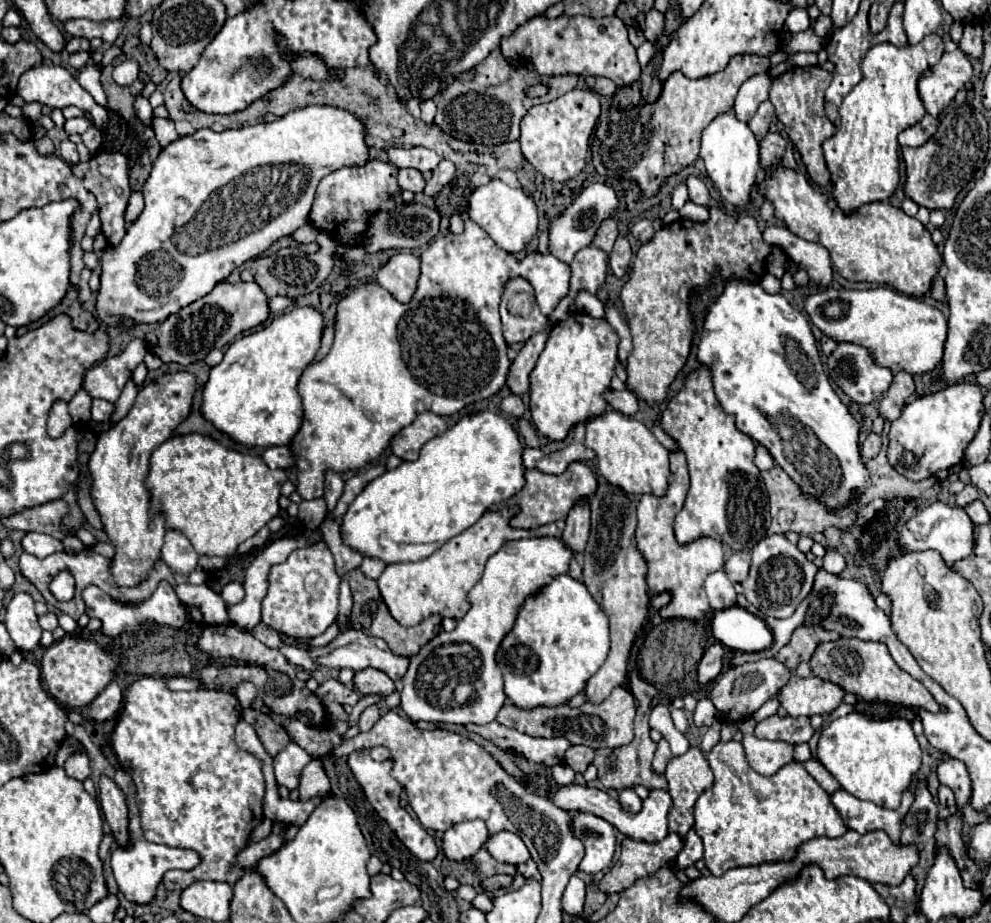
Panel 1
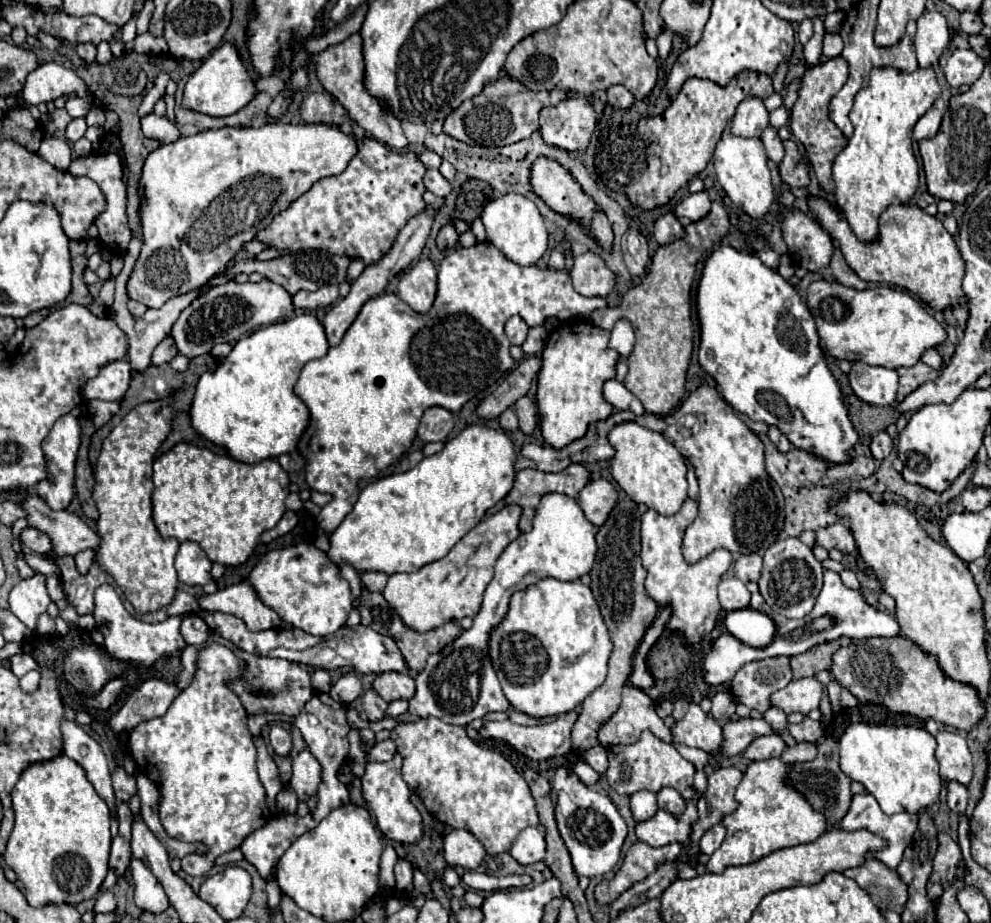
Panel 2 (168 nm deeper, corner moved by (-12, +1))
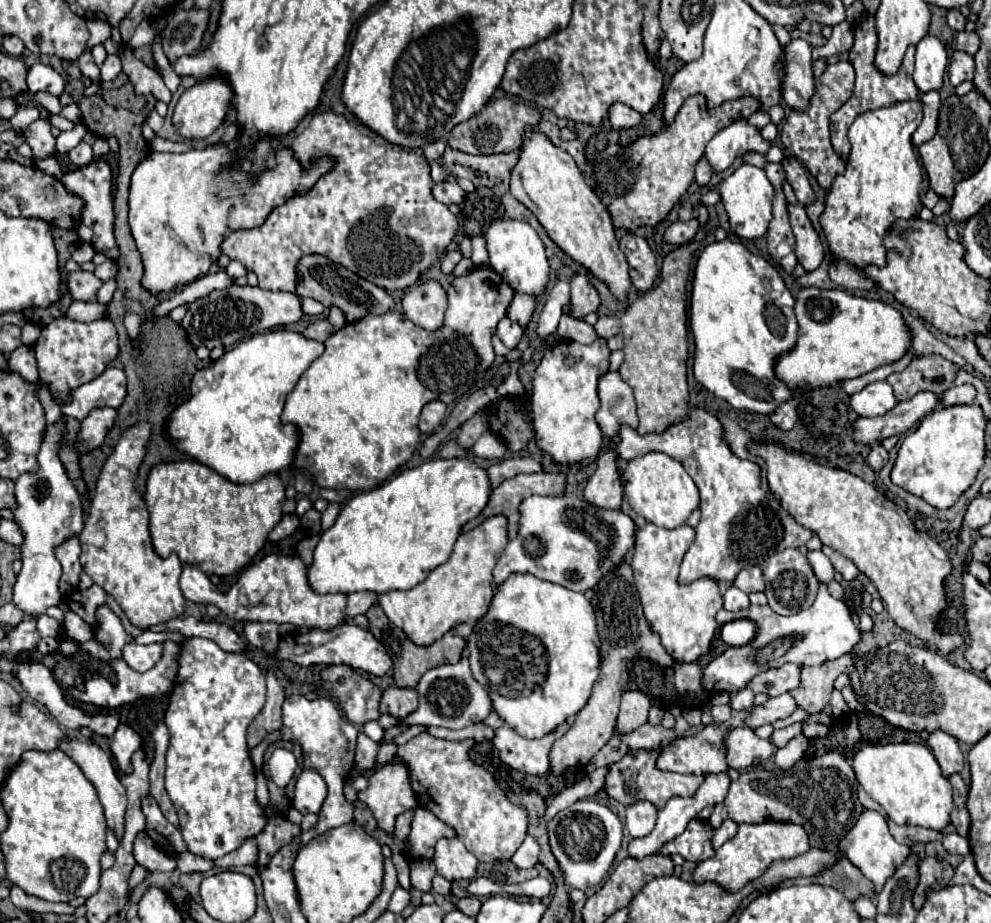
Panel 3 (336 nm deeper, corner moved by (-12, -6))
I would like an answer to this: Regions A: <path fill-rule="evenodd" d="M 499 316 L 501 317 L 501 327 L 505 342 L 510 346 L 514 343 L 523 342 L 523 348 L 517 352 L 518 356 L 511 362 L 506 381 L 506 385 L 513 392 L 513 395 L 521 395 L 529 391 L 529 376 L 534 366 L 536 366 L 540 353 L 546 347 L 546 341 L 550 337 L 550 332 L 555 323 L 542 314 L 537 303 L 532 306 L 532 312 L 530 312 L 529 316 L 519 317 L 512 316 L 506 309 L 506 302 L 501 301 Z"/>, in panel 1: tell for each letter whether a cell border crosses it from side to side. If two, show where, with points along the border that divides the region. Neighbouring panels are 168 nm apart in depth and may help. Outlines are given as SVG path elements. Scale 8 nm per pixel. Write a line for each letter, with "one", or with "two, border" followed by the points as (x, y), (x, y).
A: two, border (550, 321), (537, 332), (523, 343)

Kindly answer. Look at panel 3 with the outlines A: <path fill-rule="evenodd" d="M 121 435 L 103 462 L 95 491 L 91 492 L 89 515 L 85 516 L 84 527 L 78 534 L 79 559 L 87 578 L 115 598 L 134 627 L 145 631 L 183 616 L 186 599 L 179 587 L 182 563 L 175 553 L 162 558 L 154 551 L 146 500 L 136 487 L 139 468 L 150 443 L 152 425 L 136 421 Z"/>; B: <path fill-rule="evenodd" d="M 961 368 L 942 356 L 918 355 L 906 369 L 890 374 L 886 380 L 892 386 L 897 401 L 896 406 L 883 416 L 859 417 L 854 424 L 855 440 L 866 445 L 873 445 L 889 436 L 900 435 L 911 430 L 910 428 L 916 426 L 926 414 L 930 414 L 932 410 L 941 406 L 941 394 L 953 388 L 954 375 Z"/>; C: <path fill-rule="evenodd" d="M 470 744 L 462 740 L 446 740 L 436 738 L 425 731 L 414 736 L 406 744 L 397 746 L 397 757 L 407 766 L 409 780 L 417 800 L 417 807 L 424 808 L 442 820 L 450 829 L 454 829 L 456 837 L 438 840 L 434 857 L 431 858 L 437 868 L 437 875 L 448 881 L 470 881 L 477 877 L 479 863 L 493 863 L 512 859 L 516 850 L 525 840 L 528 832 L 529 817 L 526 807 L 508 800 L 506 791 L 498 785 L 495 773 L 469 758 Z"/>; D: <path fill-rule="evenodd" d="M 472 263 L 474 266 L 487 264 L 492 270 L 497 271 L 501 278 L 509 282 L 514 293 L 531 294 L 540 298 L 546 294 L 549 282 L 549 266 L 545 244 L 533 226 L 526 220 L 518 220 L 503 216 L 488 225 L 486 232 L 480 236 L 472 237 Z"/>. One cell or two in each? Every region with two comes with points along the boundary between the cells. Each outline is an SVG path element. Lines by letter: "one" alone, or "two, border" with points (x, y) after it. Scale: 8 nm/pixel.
A: one
B: two, border (940, 394), (929, 390), (918, 391), (907, 399), (897, 401)
C: two, border (456, 837), (467, 849), (479, 862)
D: two, border (483, 235), (488, 254), (487, 263)

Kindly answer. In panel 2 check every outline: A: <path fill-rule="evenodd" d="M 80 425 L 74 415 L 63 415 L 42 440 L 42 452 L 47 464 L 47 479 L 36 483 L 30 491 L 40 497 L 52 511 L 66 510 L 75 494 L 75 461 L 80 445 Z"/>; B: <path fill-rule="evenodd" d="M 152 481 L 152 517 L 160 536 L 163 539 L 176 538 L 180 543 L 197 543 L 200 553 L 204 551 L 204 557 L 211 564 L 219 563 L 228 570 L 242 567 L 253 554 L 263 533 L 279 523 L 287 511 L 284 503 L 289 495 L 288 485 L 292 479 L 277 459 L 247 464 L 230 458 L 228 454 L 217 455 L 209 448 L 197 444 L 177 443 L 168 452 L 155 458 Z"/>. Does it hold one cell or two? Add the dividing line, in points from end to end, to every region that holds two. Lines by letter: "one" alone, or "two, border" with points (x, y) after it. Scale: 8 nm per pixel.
A: one
B: one

